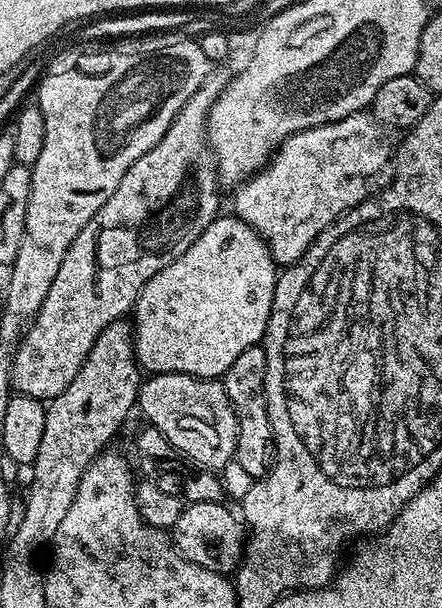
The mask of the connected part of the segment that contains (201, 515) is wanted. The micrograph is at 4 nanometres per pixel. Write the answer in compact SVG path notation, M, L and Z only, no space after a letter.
M224 502L185 503L178 522L170 529L172 542L191 564L228 576L240 567L246 543L246 525Z

